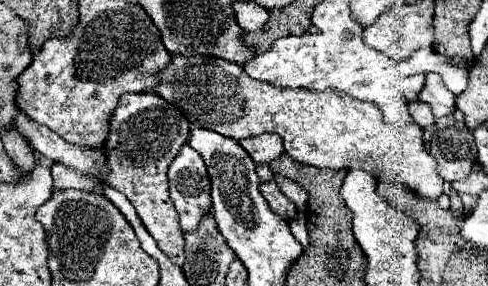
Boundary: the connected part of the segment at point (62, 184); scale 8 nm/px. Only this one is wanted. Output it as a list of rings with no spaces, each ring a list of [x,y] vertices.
[[[54,163],[51,167],[51,174],[53,177],[53,189],[69,189],[69,187],[73,187],[73,189],[93,189],[93,185],[91,185],[91,179],[89,177],[85,177],[85,175],[81,175],[77,173],[74,169],[70,167],[65,167],[65,165],[61,163]]]

